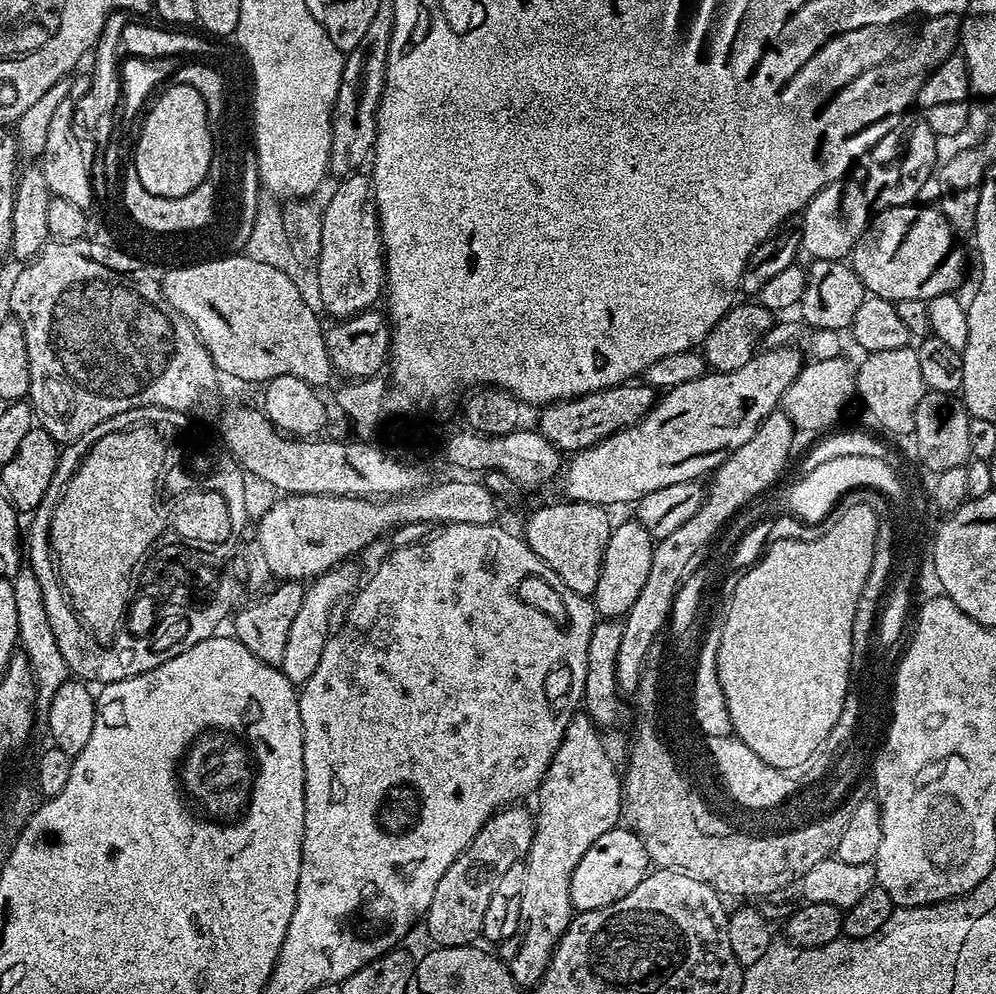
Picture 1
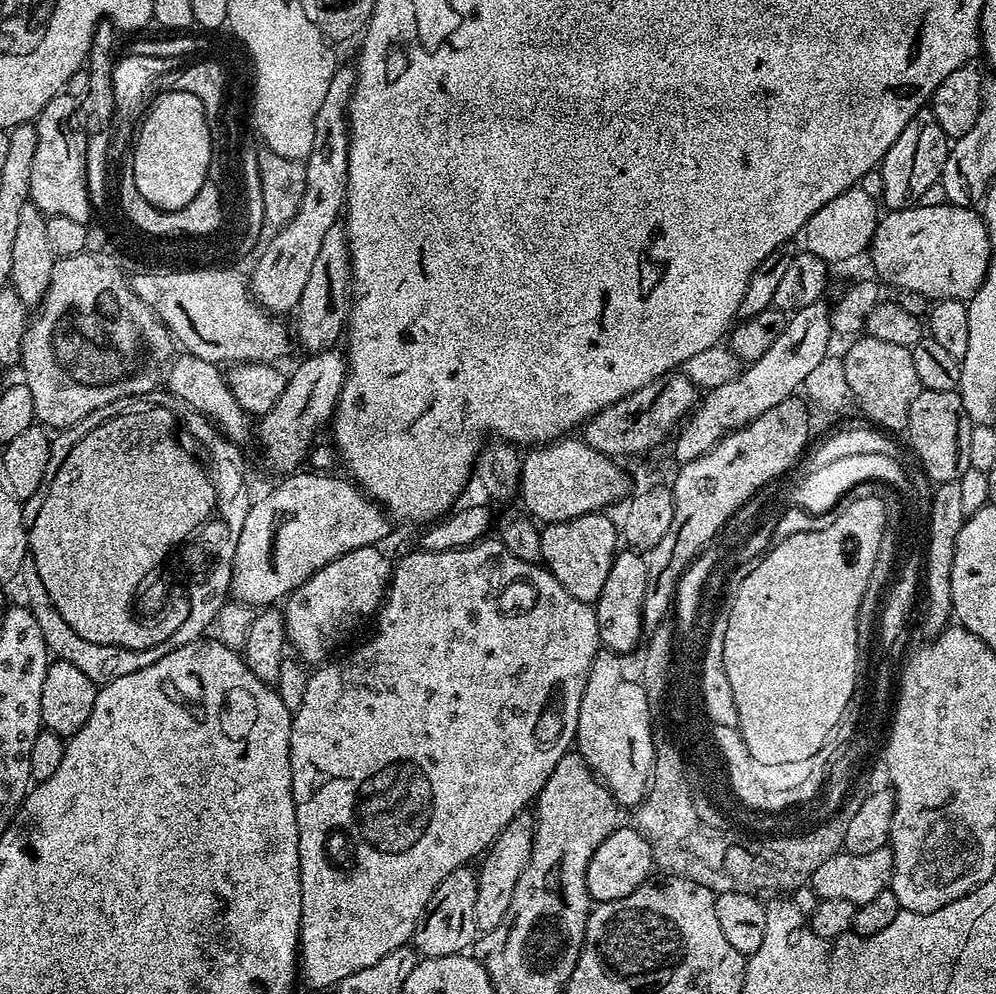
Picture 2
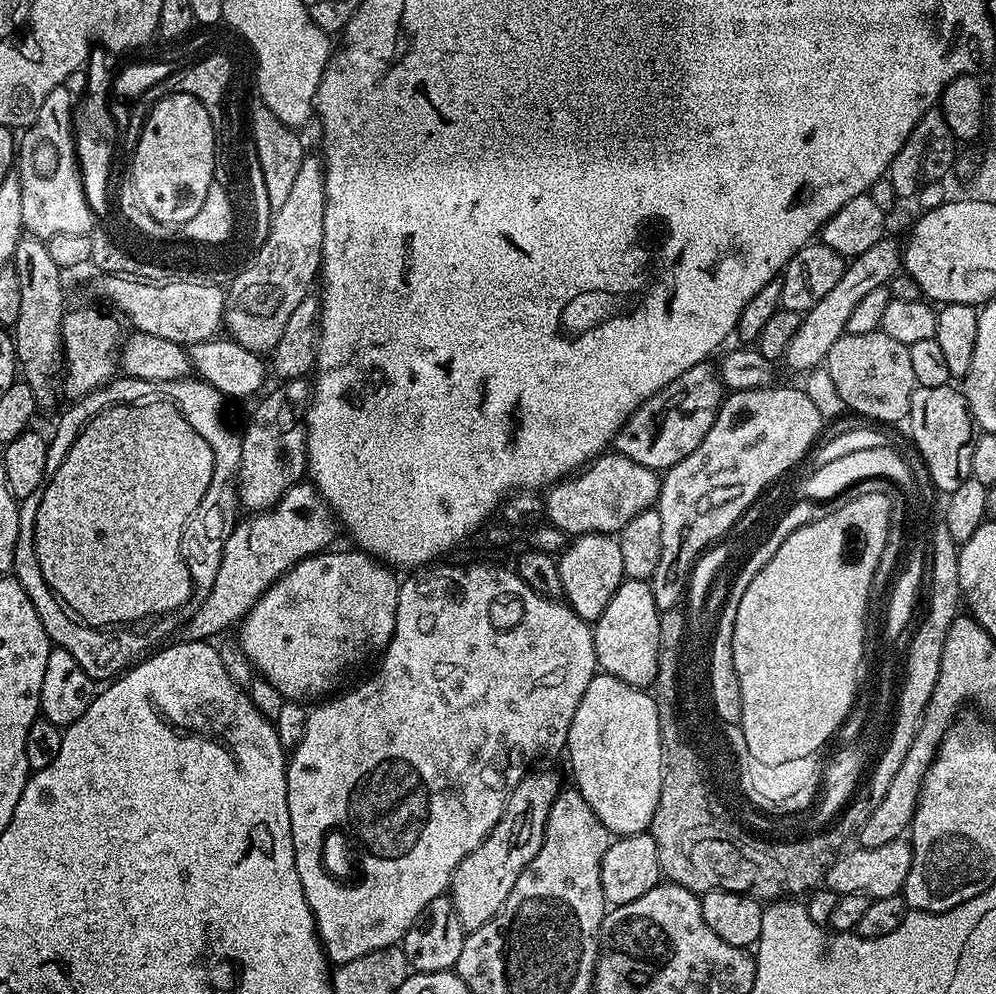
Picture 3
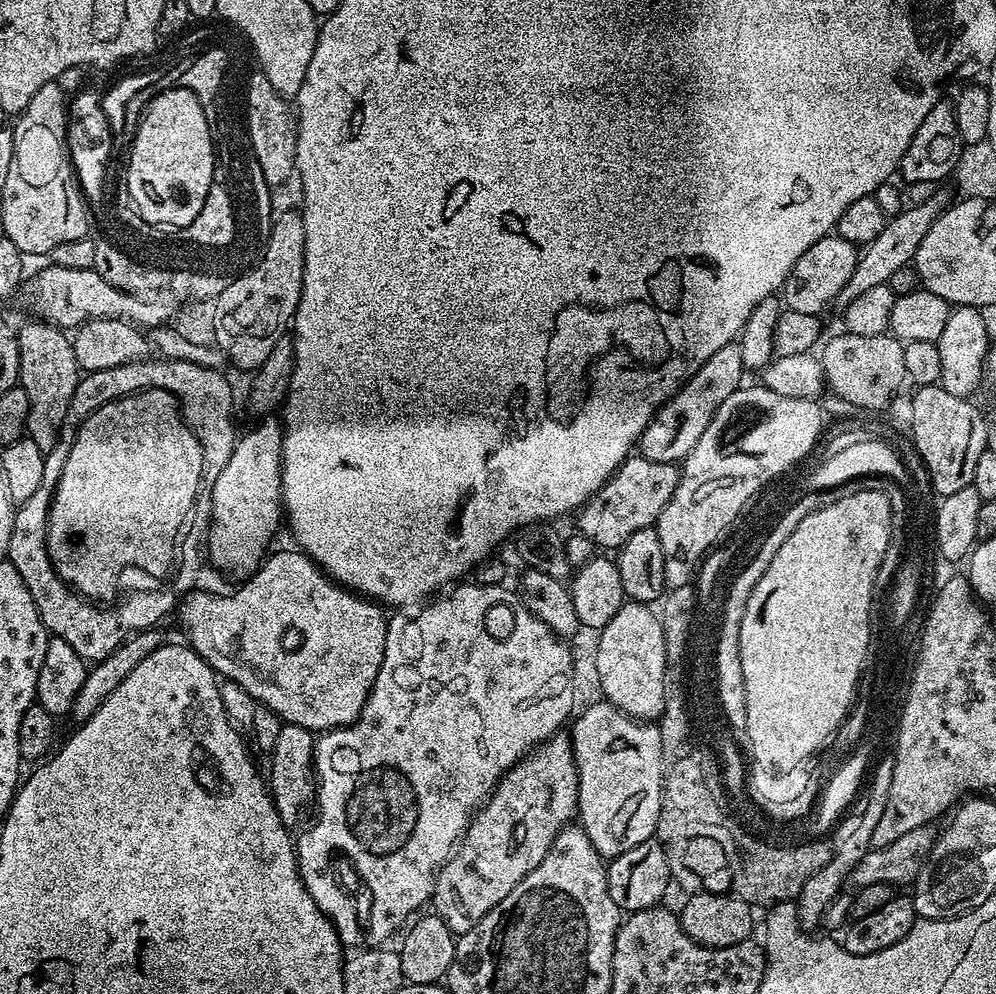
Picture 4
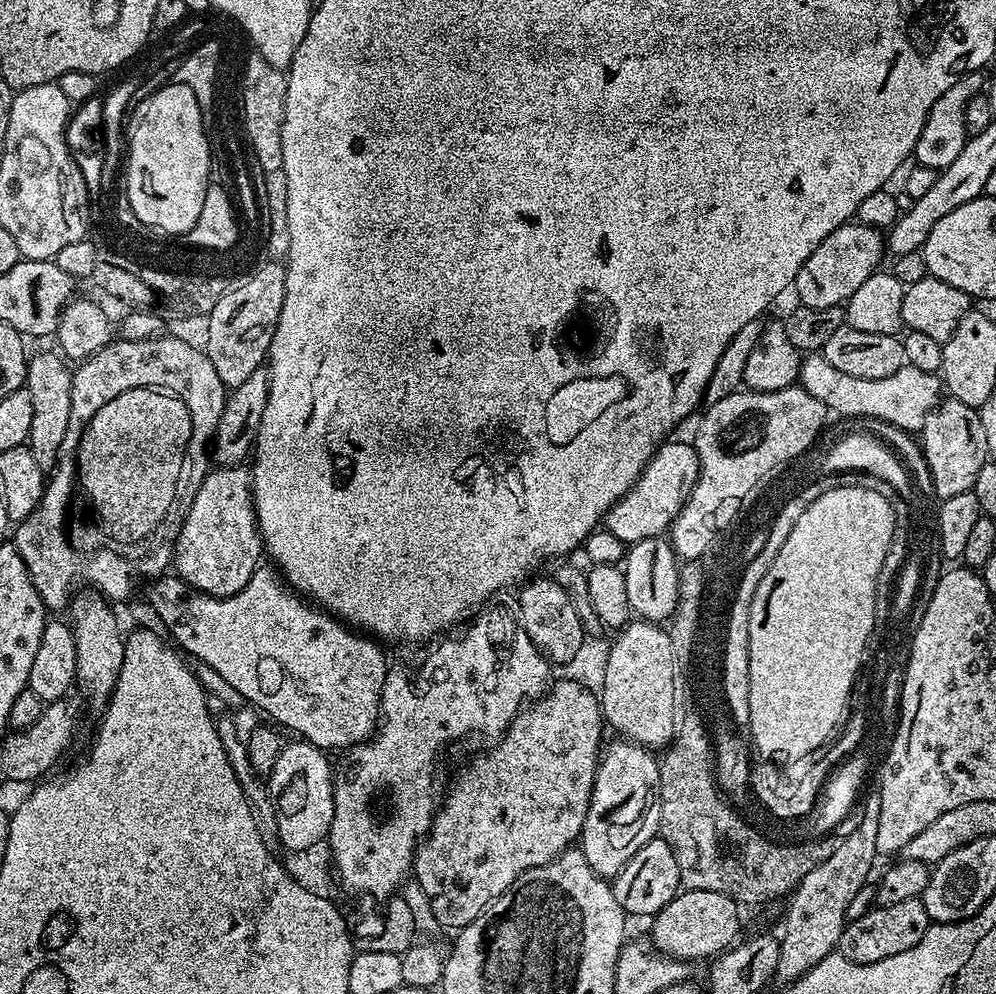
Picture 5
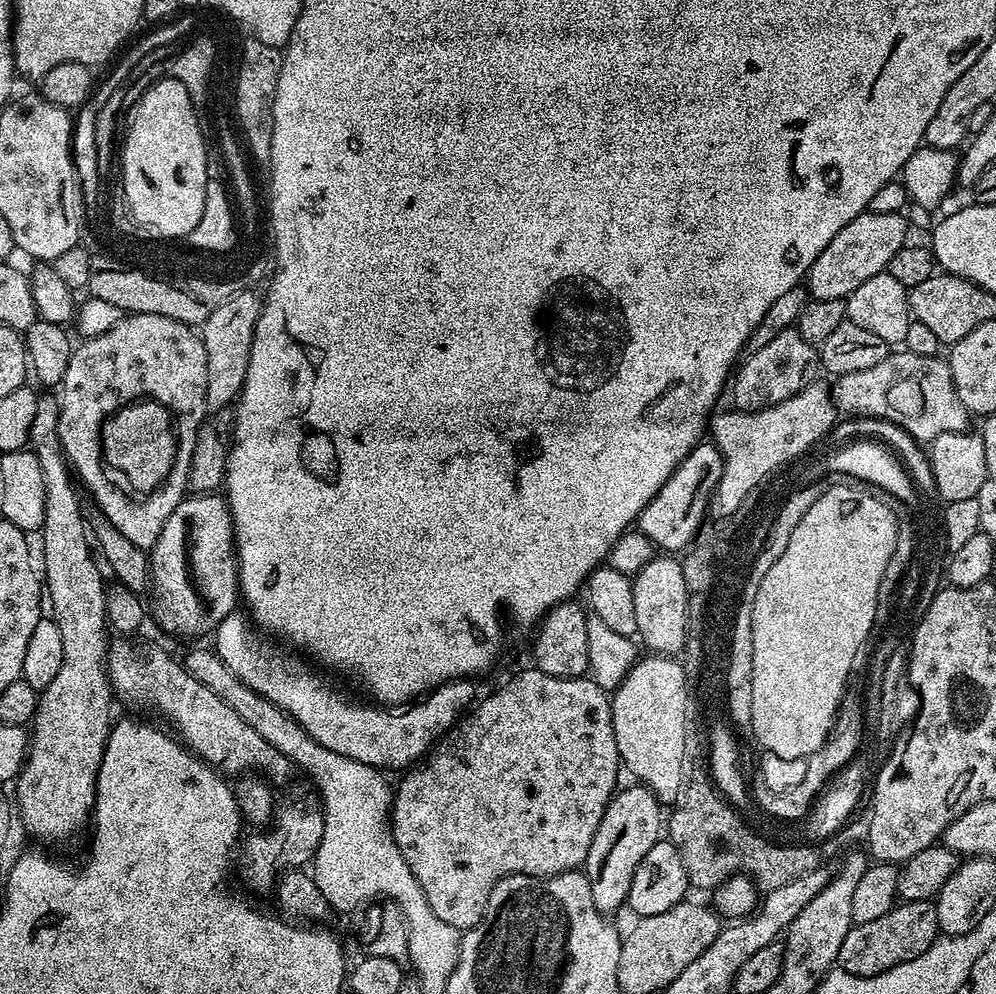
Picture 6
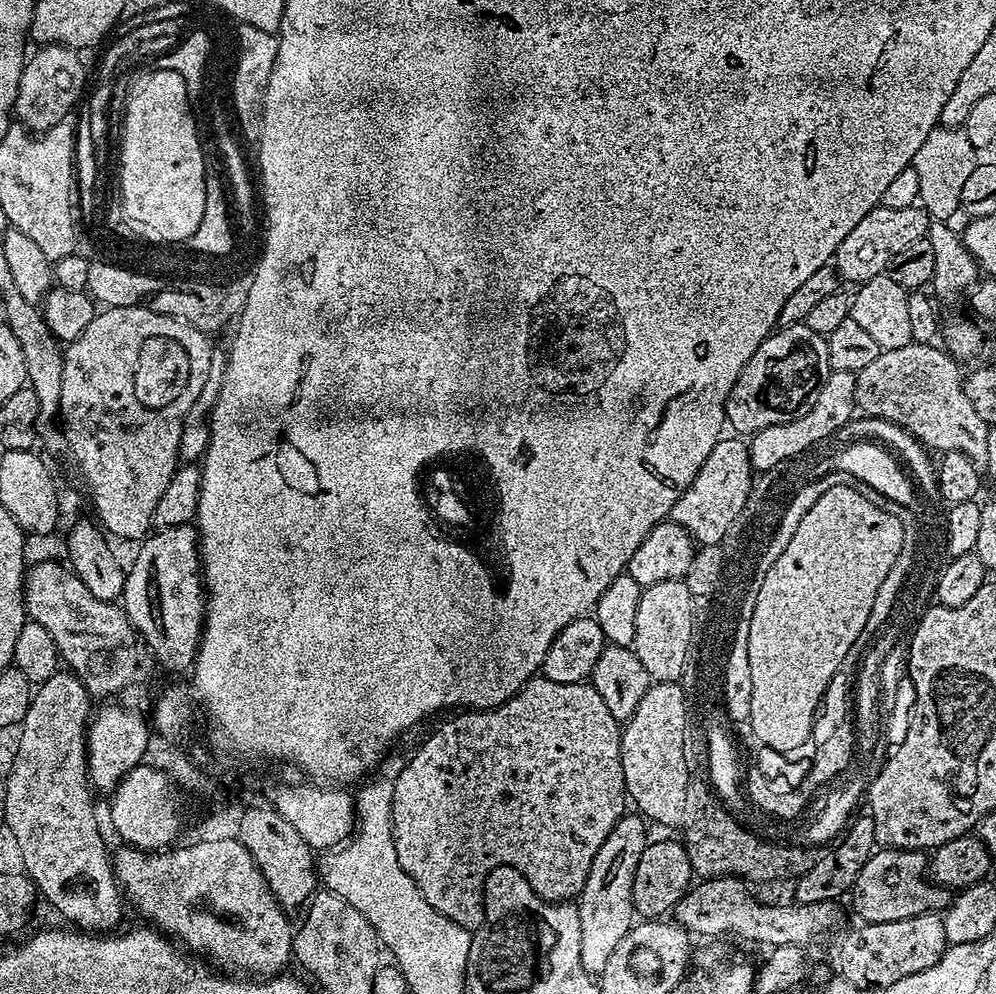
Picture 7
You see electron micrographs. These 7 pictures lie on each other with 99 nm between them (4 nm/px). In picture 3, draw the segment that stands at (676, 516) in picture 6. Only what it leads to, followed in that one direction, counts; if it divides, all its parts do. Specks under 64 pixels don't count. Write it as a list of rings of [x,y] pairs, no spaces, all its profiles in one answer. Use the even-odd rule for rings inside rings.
[[[608,450],[575,474],[551,485],[547,489],[548,497],[543,497],[542,512],[547,523],[572,538],[588,532],[618,534],[630,518],[659,501],[660,482],[657,469],[638,466],[638,462],[630,462],[630,458]]]

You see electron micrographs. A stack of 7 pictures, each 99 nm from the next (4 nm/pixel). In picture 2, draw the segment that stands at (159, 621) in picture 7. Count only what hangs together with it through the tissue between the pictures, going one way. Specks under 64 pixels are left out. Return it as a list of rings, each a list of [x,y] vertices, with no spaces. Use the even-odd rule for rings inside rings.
[[[335,347],[324,352],[314,352],[305,355],[304,361],[291,370],[287,377],[282,396],[269,412],[258,420],[258,440],[264,451],[264,460],[279,474],[291,474],[301,467],[300,464],[309,459],[314,447],[312,439],[320,428],[320,423],[333,419],[336,404],[340,401],[344,374],[346,371],[346,356],[343,351],[336,352]]]

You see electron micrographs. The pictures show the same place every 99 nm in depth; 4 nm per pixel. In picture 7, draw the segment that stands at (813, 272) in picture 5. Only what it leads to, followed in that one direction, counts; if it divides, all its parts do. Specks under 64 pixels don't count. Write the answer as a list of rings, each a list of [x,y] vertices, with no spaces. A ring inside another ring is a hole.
[[[883,206],[870,210],[846,238],[842,238],[842,246],[838,246],[834,257],[834,267],[841,281],[852,283],[852,286],[859,286],[870,278],[881,275],[887,269],[890,258],[894,254],[906,250],[914,242],[925,239],[928,234],[930,217],[923,208],[913,206],[894,210]]]

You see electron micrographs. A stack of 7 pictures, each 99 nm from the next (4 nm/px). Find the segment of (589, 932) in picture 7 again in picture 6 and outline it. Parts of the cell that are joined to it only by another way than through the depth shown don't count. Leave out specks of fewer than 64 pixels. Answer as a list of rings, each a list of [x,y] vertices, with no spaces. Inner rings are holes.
[[[636,782],[633,785],[633,788],[621,787],[606,806],[606,810],[602,814],[602,822],[594,834],[594,842],[590,842],[588,857],[582,865],[590,882],[590,894],[594,896],[594,906],[599,912],[605,914],[612,914],[615,908],[623,909],[625,907],[630,882],[634,882],[634,870],[638,870],[638,862],[642,862],[642,858],[646,858],[646,850],[650,850],[650,846],[654,846],[662,836],[662,816],[660,820],[662,805],[660,801],[643,784]]]

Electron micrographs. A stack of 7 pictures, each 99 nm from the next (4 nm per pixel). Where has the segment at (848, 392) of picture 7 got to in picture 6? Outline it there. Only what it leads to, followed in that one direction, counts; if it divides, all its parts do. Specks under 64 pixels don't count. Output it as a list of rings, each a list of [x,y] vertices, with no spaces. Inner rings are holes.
[[[823,378],[812,380],[786,402],[778,402],[757,412],[731,411],[717,411],[710,420],[711,439],[724,455],[724,473],[710,508],[711,515],[718,518],[732,515],[759,481],[778,473],[783,464],[798,459],[823,436],[825,439],[838,423],[838,409],[832,400],[832,389],[829,381]]]

